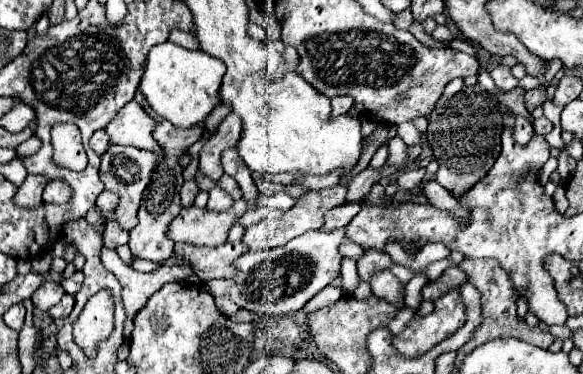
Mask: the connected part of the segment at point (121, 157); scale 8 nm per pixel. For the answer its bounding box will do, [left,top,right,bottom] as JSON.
[100,146,164,230]

